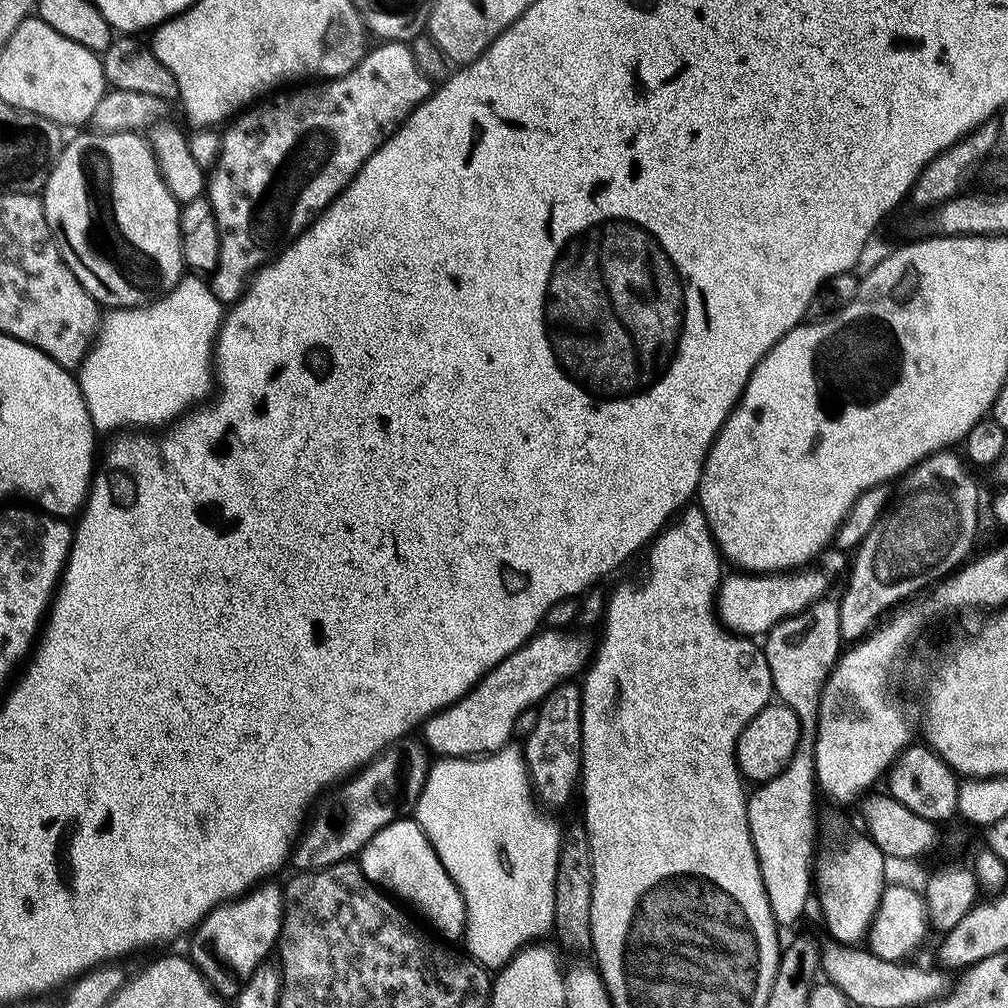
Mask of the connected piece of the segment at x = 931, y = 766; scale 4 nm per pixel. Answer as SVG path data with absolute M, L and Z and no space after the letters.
M908 745L888 769L887 780L887 795L902 802L902 806L918 814L918 818L943 822L957 815L958 786L960 785L957 773L953 772L952 767L927 745Z

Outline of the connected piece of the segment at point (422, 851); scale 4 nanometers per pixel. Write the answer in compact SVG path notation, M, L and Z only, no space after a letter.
M415 819L394 820L378 830L378 834L374 834L374 838L370 838L370 842L358 853L358 863L366 878L377 888L399 898L405 905L413 904L445 941L456 942L452 940L459 941L463 937L466 906L462 894L450 874L446 874L446 866L442 866L438 854Z

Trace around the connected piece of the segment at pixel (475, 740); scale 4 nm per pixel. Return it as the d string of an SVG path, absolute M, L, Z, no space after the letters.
M541 630L531 636L521 648L514 650L514 654L498 662L498 666L487 672L458 702L425 720L422 725L423 743L440 758L479 758L505 747L511 741L508 739L513 739L518 714L539 705L540 701L546 698L546 694L550 694L550 690L579 677L587 669L594 655L593 641L590 642L586 637L572 631L576 630Z

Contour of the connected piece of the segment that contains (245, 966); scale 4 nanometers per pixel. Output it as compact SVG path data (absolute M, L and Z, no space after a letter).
M261 882L252 891L220 904L211 911L191 935L189 959L222 998L233 999L243 981L273 955L284 921L284 894L276 882Z

